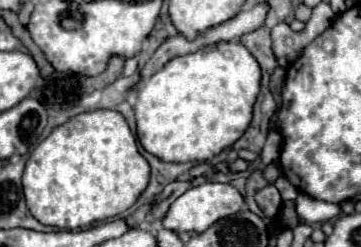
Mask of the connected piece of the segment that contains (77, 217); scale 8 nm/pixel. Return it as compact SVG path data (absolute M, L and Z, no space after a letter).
M116 110L82 112L56 126L26 162L22 188L32 216L64 230L86 228L132 208L148 186L150 164L138 152L136 140Z

